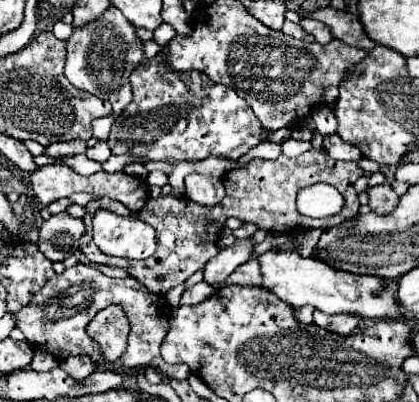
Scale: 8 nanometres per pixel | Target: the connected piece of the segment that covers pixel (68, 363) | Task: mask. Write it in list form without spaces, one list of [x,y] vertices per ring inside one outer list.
[[[77,355],[77,357],[61,359],[59,367],[63,367],[67,373],[71,373],[71,377],[81,381],[81,379],[89,377],[97,369],[97,363],[89,355]]]

